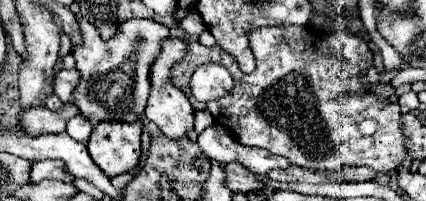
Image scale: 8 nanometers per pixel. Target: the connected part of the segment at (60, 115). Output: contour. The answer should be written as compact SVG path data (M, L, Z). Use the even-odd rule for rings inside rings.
M63 104L59 110L49 110L47 106L35 106L21 114L21 126L27 128L29 134L57 134L65 132L69 118L77 116L79 108L75 104Z

